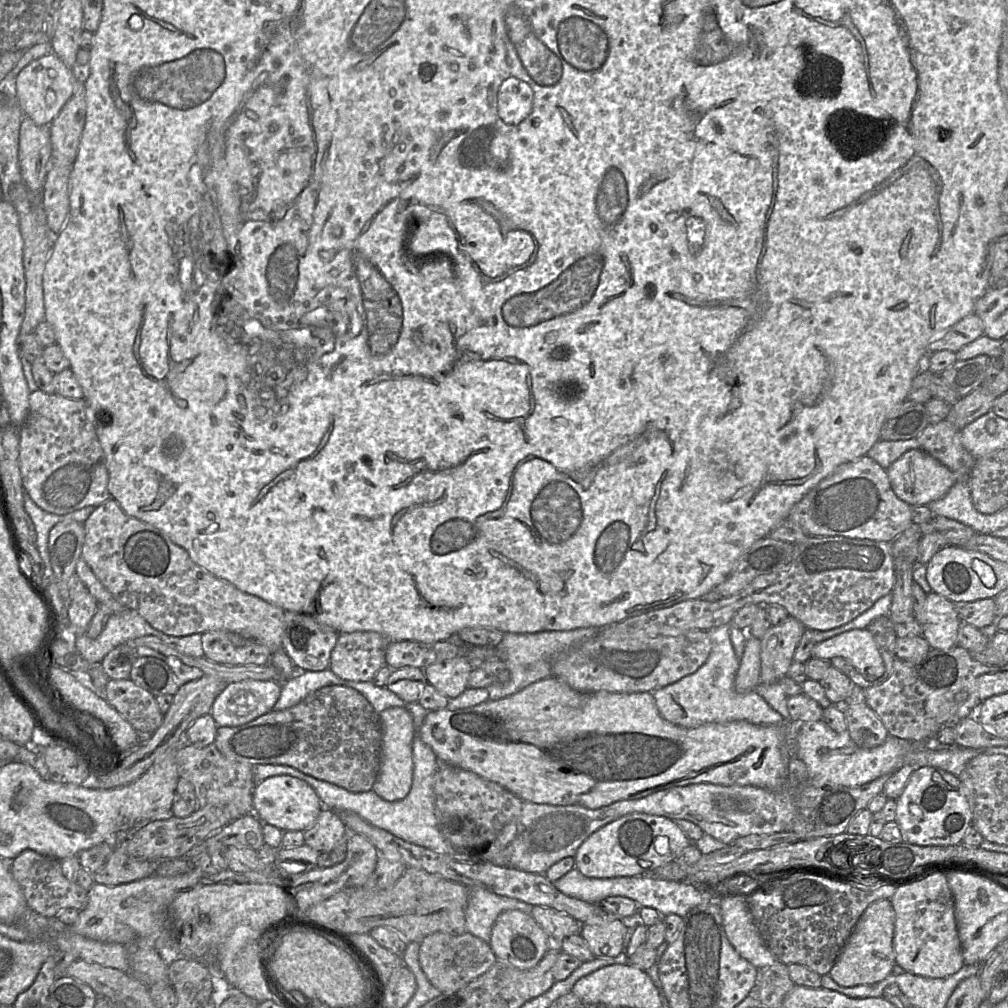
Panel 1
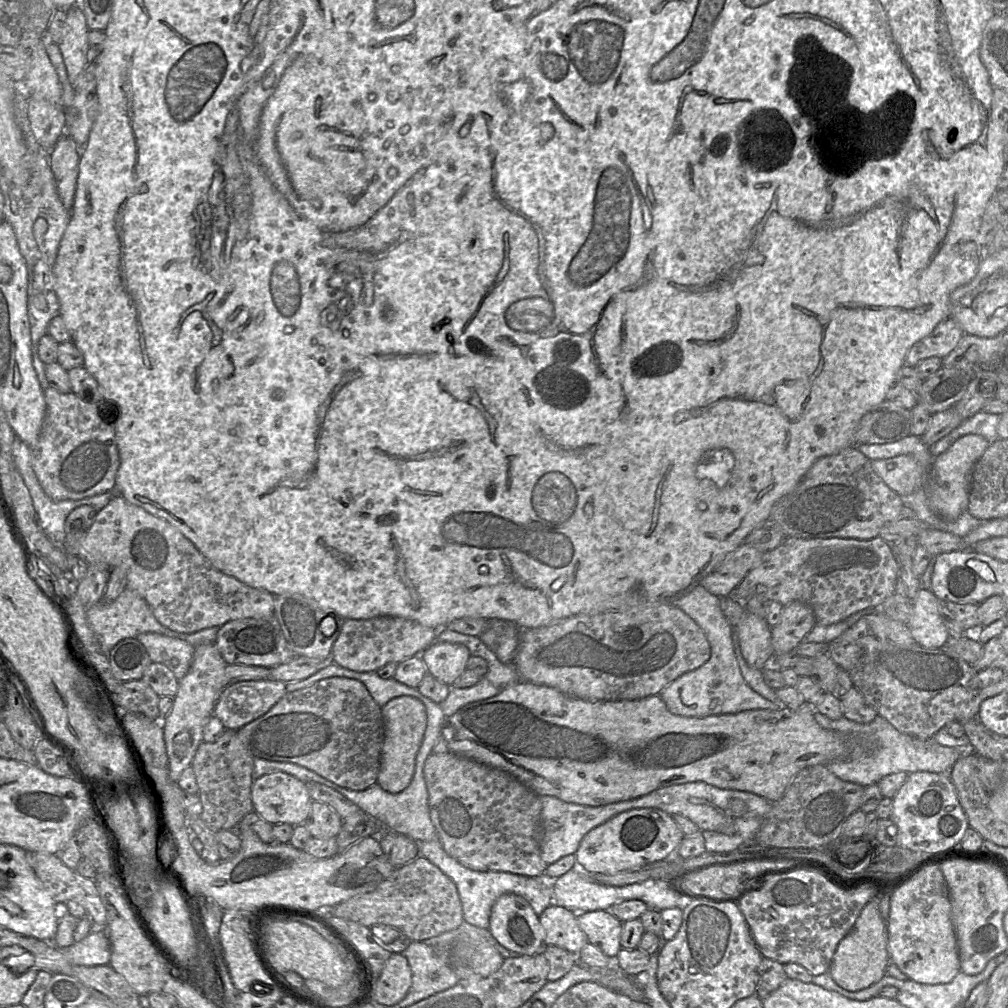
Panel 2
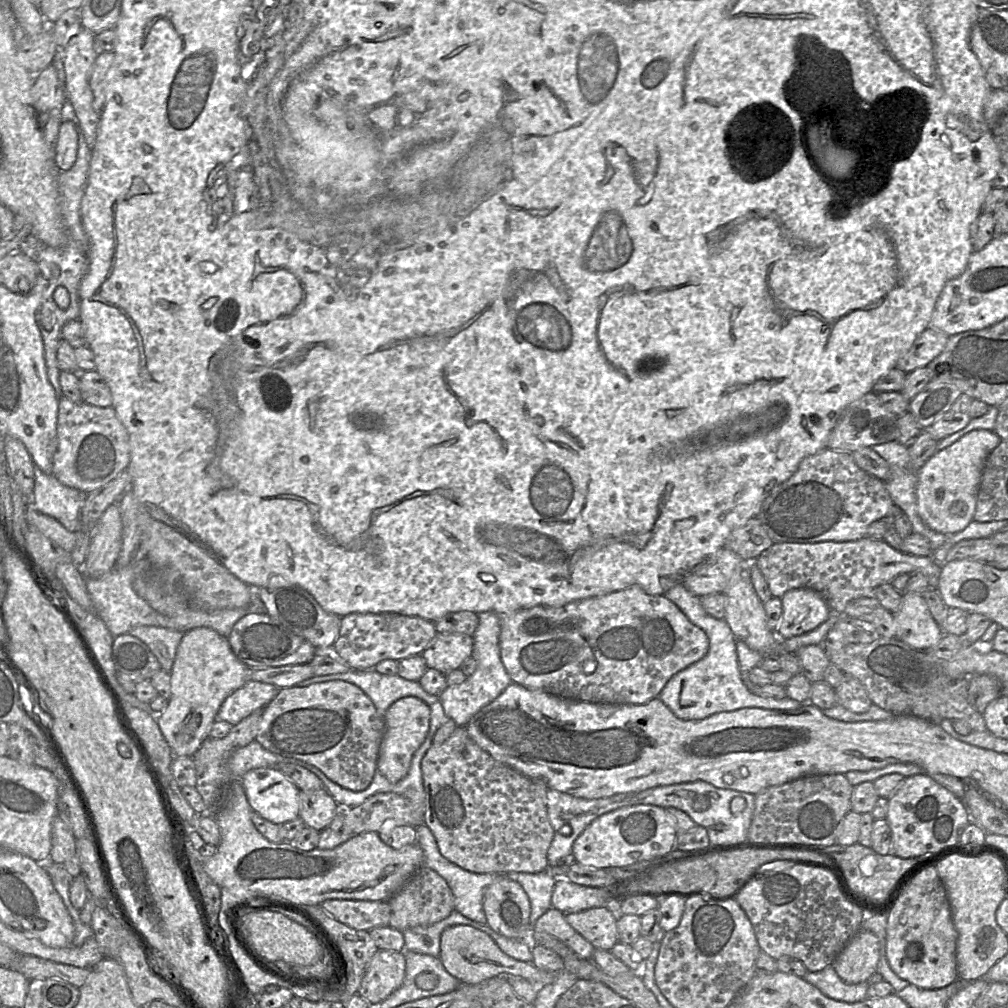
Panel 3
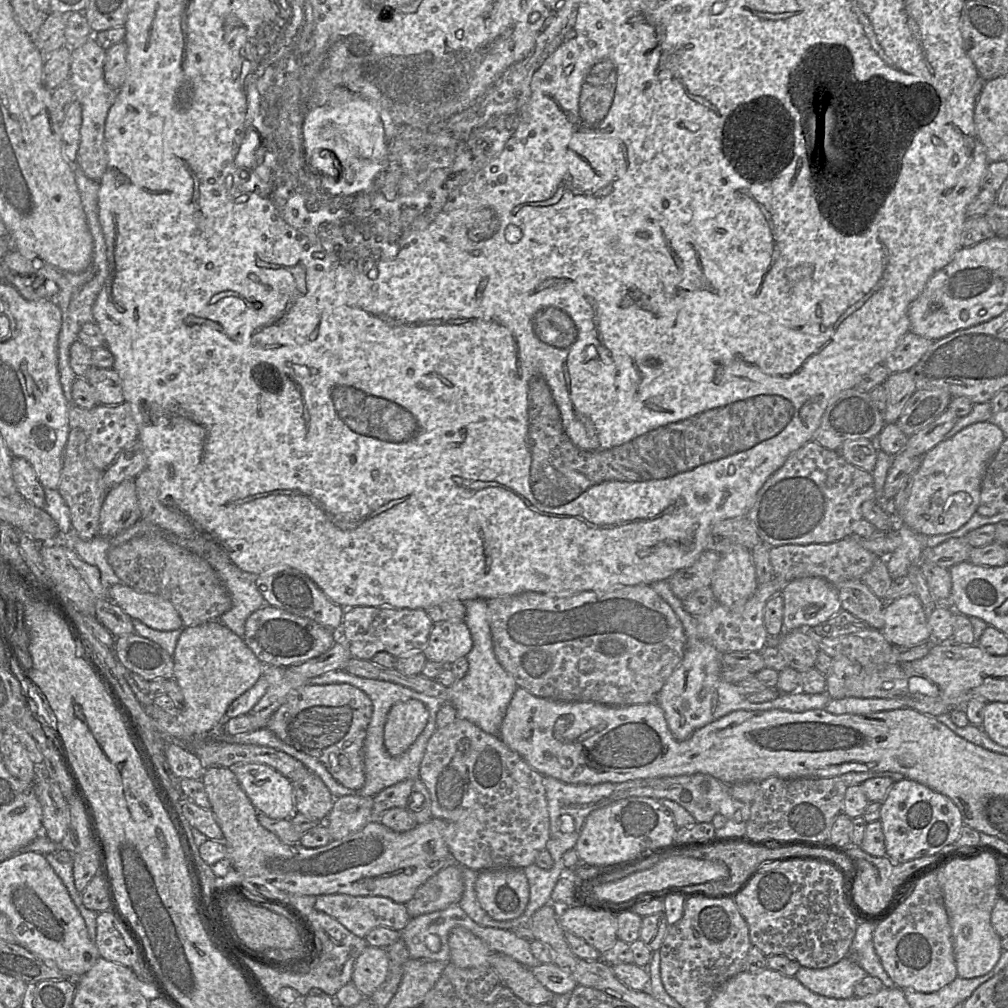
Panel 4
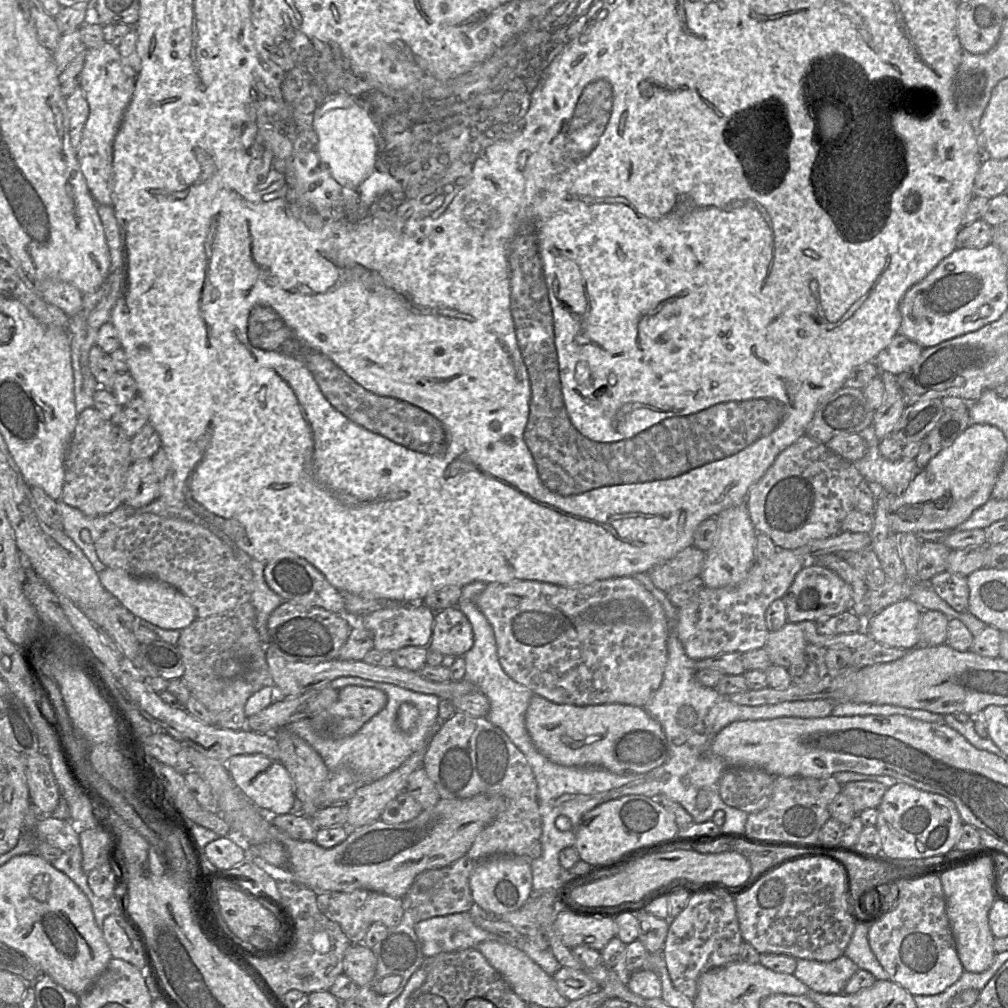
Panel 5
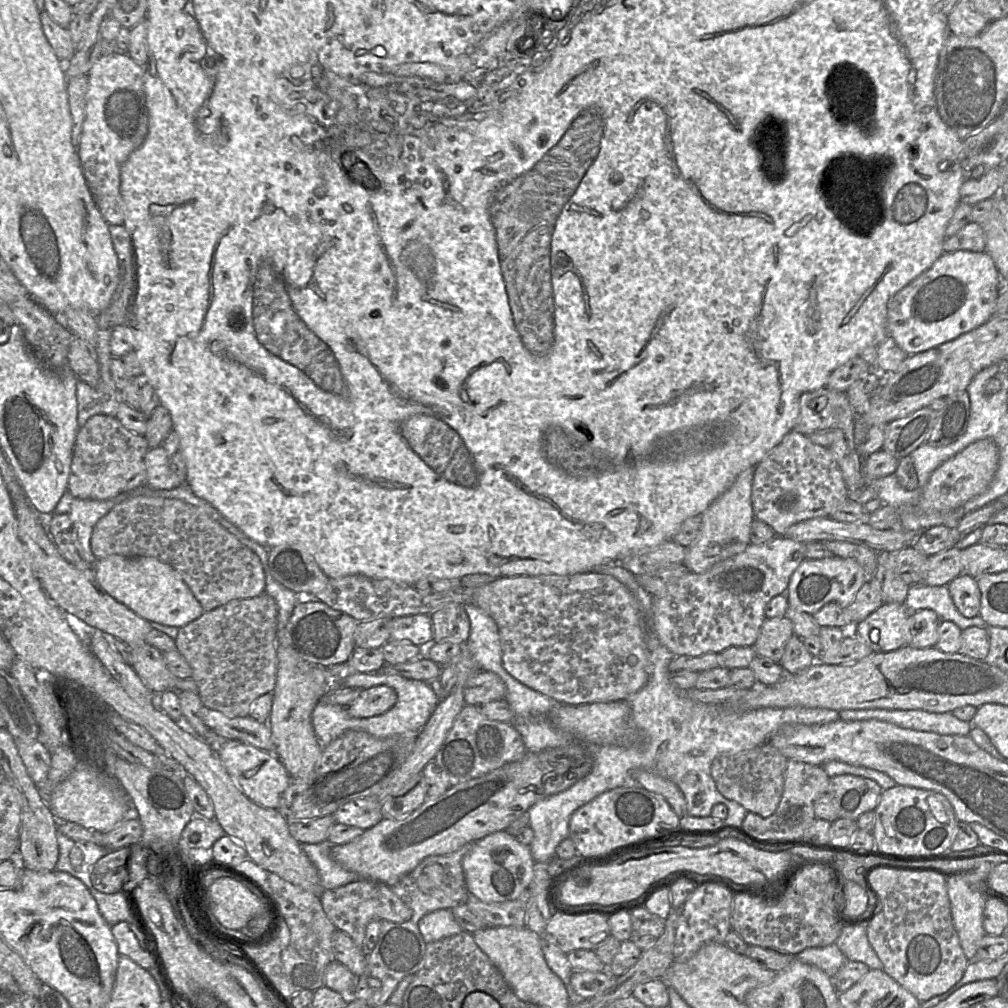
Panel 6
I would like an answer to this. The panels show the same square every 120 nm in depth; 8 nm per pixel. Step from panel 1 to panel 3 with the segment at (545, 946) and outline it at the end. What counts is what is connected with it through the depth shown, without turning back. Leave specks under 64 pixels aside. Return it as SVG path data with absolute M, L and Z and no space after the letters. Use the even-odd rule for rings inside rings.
M497 878L483 895L487 925L496 933L532 942L530 901L523 887L508 878Z

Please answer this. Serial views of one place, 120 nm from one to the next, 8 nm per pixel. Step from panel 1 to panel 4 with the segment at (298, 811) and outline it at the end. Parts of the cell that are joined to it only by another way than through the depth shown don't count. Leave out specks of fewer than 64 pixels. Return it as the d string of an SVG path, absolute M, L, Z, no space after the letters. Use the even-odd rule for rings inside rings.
M243 763L229 767L258 813L285 819L298 813L294 804L292 782L272 767Z

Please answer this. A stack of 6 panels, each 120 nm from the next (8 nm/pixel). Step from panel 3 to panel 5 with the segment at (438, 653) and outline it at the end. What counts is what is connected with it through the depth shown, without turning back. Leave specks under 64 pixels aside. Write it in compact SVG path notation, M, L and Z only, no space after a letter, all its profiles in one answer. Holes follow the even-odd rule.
M457 607L435 614L428 649L442 655L464 656L474 643L472 625Z

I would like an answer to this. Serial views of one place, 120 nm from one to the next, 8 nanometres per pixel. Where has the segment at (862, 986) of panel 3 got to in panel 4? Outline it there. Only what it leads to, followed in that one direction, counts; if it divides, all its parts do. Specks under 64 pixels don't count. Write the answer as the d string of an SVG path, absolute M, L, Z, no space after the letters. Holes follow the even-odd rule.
M845 957L826 968L800 967L794 977L815 994L848 999L854 997L855 985L866 976L866 971L853 959Z

